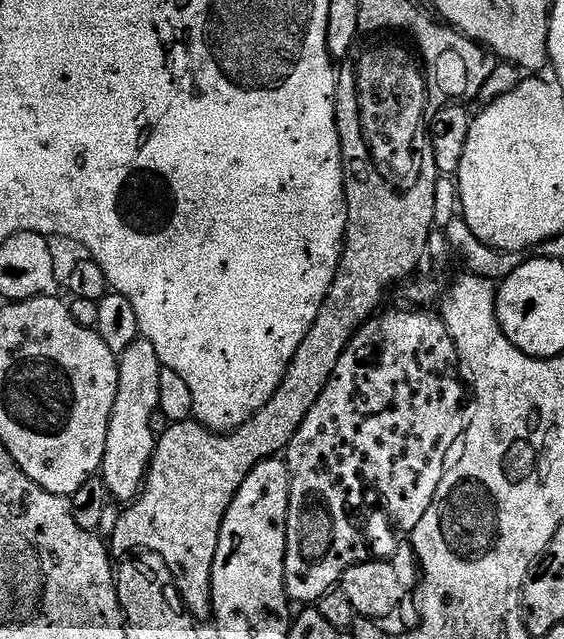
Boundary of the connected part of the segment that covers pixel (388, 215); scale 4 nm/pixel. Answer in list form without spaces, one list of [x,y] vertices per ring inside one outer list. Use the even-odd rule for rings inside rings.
[[[352,66],[337,71],[337,92],[335,93],[335,125],[339,133],[341,146],[341,164],[343,165],[343,185],[347,201],[347,225],[345,226],[345,245],[341,248],[341,260],[333,278],[331,289],[295,357],[289,362],[287,373],[279,385],[279,389],[236,431],[225,434],[209,431],[196,421],[188,423],[169,423],[166,431],[160,432],[153,448],[153,459],[149,463],[149,472],[145,475],[145,485],[141,494],[132,500],[131,505],[121,515],[121,520],[111,527],[111,551],[114,556],[128,557],[142,549],[159,553],[163,561],[167,561],[167,569],[171,569],[175,589],[181,594],[185,608],[194,620],[208,620],[213,613],[213,566],[215,565],[215,549],[219,545],[219,533],[225,511],[231,505],[235,493],[247,481],[247,477],[264,459],[280,456],[289,446],[289,442],[299,433],[303,421],[307,421],[307,413],[315,409],[315,401],[327,389],[327,381],[331,381],[331,373],[335,373],[335,365],[339,365],[339,357],[347,349],[357,331],[365,323],[378,314],[377,306],[385,295],[388,287],[404,281],[408,275],[417,271],[421,258],[426,258],[429,250],[429,239],[435,234],[433,222],[437,219],[437,187],[433,183],[418,181],[410,183],[405,191],[396,191],[394,184],[383,174],[380,167],[373,162],[369,154],[369,146],[361,134],[361,117],[357,110],[357,77]]]

